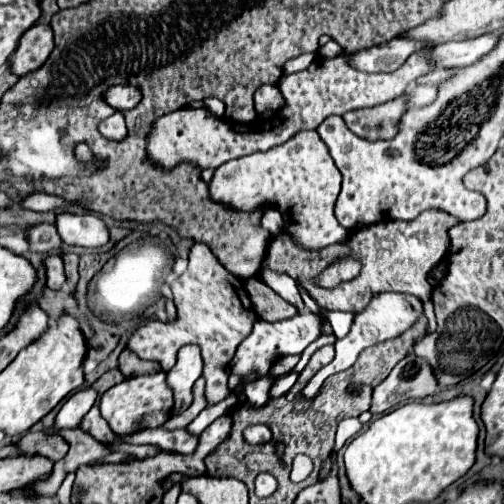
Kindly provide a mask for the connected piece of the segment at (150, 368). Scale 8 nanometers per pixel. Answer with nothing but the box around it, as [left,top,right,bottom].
[119,348,161,376]

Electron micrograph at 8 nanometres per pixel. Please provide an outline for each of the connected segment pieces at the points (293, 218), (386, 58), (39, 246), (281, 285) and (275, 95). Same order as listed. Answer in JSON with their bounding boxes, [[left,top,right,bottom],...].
[[209,130,349,250],[347,38,427,72],[29,224,62,253],[259,270,308,312],[255,86,285,116]]

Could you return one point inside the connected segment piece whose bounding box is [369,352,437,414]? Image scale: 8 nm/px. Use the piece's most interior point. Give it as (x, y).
(413, 377)

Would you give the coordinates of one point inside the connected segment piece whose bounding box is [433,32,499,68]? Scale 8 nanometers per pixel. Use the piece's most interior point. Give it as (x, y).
(453, 54)

